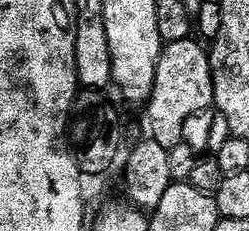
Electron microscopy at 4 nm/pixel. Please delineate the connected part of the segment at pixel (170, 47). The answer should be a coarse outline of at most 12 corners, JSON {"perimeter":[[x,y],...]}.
{"perimeter":[[168,40],[144,105],[145,135],[168,150],[214,102],[210,53]]}

